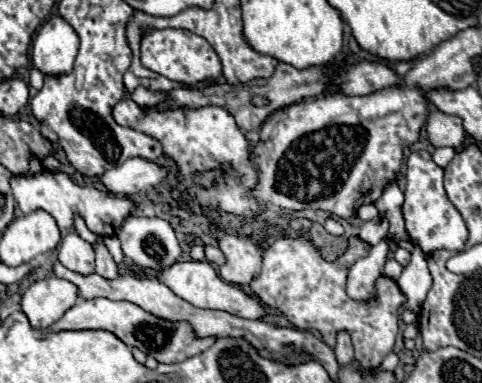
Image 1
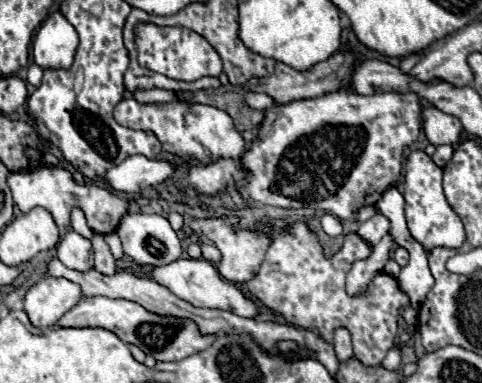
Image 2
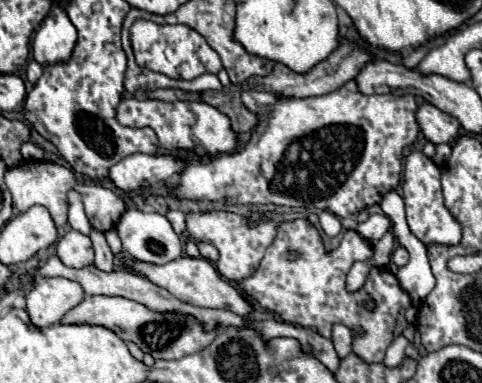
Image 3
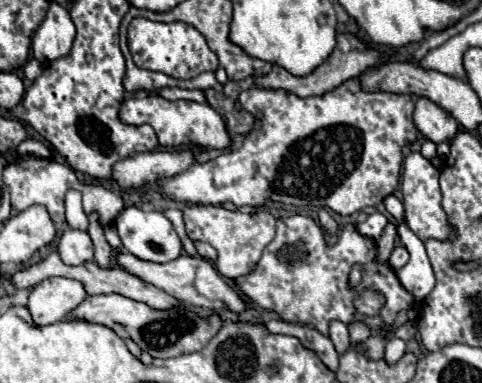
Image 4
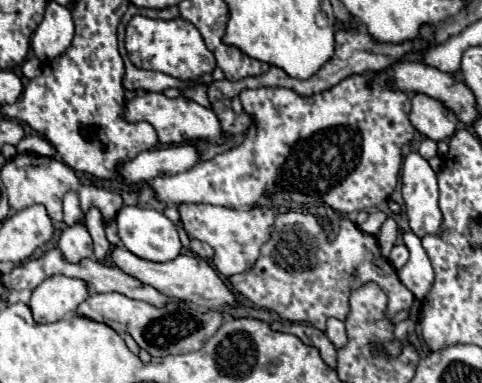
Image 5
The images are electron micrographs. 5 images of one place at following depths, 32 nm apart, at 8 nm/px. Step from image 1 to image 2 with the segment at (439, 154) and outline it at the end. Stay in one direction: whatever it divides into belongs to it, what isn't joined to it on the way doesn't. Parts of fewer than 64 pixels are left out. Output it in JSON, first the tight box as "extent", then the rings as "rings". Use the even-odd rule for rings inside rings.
{"extent":[432,146,454,168],"rings":[[[438,146],[436,148],[436,152],[434,152],[434,156],[432,156],[432,160],[442,168],[450,158],[452,158],[452,152],[454,152],[454,148],[452,146]]]}

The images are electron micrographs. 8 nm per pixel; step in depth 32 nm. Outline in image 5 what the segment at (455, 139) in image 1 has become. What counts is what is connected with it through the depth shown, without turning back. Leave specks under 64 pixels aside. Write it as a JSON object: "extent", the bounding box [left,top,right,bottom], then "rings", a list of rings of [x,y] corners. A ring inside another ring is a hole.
{"extent":[410,94,456,140],"rings":[[[412,94],[410,124],[430,140],[446,140],[456,132],[456,114],[440,100],[426,94]]]}

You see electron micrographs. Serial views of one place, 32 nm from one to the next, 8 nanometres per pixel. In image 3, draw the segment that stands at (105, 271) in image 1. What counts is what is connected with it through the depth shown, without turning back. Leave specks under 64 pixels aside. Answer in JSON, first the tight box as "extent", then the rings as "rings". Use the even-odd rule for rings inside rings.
{"extent":[90,228,114,272],"rings":[[[92,228],[90,230],[90,238],[92,238],[92,244],[94,244],[94,252],[96,252],[96,260],[94,260],[96,268],[100,268],[104,272],[112,272],[112,268],[114,268],[114,264],[112,264],[114,254],[112,254],[106,238],[104,238],[104,232]]]}

